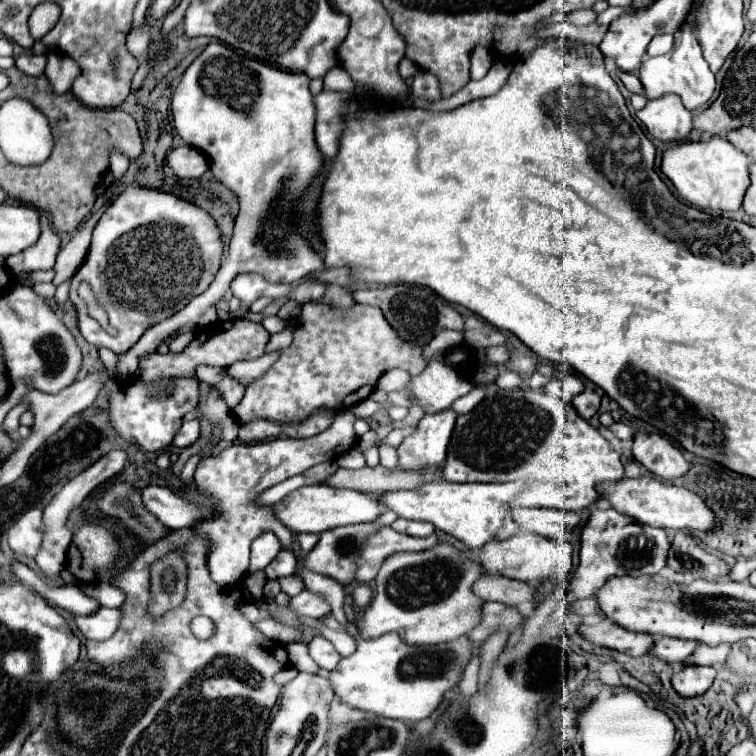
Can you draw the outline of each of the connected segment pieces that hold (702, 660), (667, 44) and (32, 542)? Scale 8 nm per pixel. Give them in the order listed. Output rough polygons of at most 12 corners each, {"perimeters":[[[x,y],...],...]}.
{"perimeters":[[[699,645],[687,663],[721,665],[731,645]],[[657,35],[647,55],[657,57],[669,53],[673,47],[671,35]],[[33,507],[14,520],[8,542],[29,555],[43,537],[41,509]]]}

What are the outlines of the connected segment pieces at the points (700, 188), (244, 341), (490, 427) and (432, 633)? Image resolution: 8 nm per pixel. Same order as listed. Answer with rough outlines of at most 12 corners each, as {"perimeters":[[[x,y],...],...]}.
{"perimeters":[[[723,137],[681,141],[661,171],[697,209],[741,209],[745,153]],[[215,321],[181,353],[151,353],[137,377],[195,375],[265,354],[261,323]],[[497,389],[457,417],[441,475],[523,481],[579,511],[621,455],[569,401]],[[451,545],[393,553],[357,621],[437,645],[477,625],[483,575]]]}

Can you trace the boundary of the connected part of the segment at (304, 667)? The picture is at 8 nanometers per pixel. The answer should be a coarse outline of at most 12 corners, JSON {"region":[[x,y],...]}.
{"region":[[289,643],[287,653],[293,667],[317,673],[305,643]]}

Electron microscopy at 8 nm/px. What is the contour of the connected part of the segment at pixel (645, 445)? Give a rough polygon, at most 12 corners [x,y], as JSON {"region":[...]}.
{"region":[[635,433],[633,455],[665,481],[691,469],[663,435]]}

